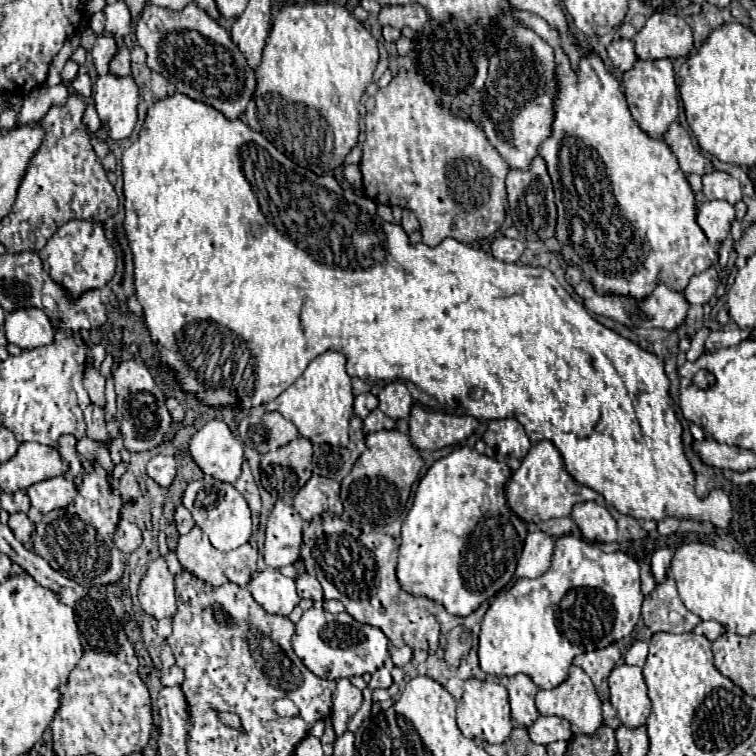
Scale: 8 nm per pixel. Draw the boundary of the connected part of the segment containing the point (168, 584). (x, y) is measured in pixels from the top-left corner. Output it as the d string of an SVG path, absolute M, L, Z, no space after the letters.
M162 556L150 562L138 588L138 600L142 604L142 610L154 618L172 616L176 612L174 576L170 574Z

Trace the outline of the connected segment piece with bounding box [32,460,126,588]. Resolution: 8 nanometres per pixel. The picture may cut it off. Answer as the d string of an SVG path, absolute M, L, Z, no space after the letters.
M92 460L90 470L82 474L82 484L76 490L76 500L68 508L52 510L42 516L40 524L36 524L36 532L32 536L34 552L54 570L62 572L84 588L118 584L126 570L124 554L114 544L122 498L112 492L108 472L96 460Z

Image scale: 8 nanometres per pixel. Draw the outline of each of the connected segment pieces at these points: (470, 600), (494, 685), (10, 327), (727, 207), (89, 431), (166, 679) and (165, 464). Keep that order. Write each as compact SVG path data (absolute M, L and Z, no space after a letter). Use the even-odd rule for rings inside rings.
M462 446L448 456L436 460L426 476L420 480L414 504L402 524L402 542L398 554L398 580L400 586L416 596L426 596L442 604L454 616L472 614L482 602L498 594L514 576L518 552L522 552L526 526L508 508L504 486L510 478L510 468L504 462L478 454L474 448Z
M470 678L464 682L464 694L460 698L458 706L458 726L464 736L486 740L490 744L502 744L506 736L512 732L512 720L510 720L510 704L508 704L508 692L502 684L492 680L478 680Z
M18 308L6 316L4 332L8 342L20 348L36 348L50 344L54 326L40 308Z
M708 200L698 206L698 226L712 244L720 244L730 234L734 206L726 200Z
M90 406L84 412L84 420L86 420L86 436L88 438L94 438L96 442L104 442L108 438L108 430L106 430L104 410L102 408Z
M174 664L174 666L170 666L168 670L162 672L160 682L162 682L164 686L180 686L180 684L184 682L184 670Z
M154 456L148 466L146 472L152 480L156 480L160 486L170 486L174 476L176 476L176 460L172 456Z

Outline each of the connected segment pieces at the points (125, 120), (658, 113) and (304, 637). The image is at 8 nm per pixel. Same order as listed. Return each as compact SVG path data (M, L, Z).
M100 76L94 84L94 102L102 126L108 128L110 140L124 140L136 124L138 88L130 76Z
M668 58L662 60L638 60L630 72L622 78L624 94L628 100L628 108L638 126L652 138L660 138L666 128L678 116L678 86L674 80L672 62Z
M310 608L296 624L292 648L304 666L324 680L340 680L362 676L378 670L388 658L388 640L382 630L356 622L348 612L330 614L324 608Z

